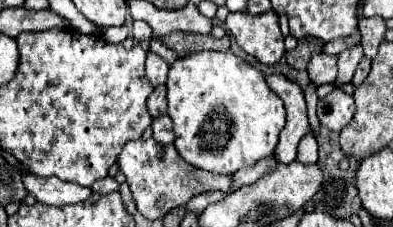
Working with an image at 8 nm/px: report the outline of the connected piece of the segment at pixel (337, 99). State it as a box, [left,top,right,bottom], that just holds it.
[317,88,355,132]

